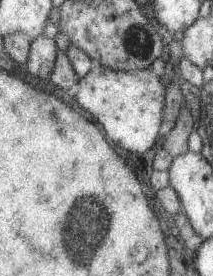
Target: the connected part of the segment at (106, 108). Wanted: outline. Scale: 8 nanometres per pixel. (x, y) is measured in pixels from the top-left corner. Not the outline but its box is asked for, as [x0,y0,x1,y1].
[75,64,168,157]

